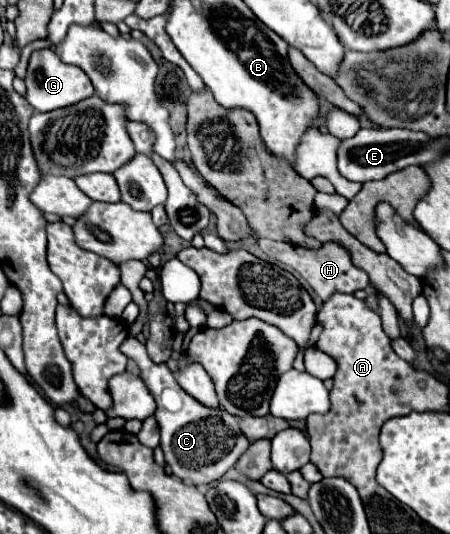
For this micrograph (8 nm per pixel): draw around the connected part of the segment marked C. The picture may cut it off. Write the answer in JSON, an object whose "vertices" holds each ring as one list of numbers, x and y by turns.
{"vertices":[[127,337,121,343,121,351,137,361,141,369,141,379,147,383,157,401,155,419,161,431,161,449,165,453,165,463,171,473,185,483,191,481,191,485,209,485,221,479,249,447,249,441,239,429,239,421,227,411,209,409,197,403,189,393,179,387,167,365,157,365,147,357,145,345,139,343,135,337]]}

